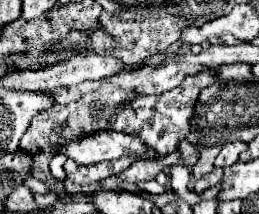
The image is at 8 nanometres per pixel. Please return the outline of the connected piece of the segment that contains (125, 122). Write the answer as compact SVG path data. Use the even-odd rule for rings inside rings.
M196 73L196 75L190 75L188 79L184 79L184 87L176 87L176 89L160 93L160 95L136 95L134 101L120 105L116 109L116 113L112 117L108 117L108 125L110 125L110 129L132 133L132 135L140 137L158 155L174 153L174 151L178 151L180 141L184 141L186 135L192 131L190 121L194 115L198 95L204 87L206 87L204 73Z

